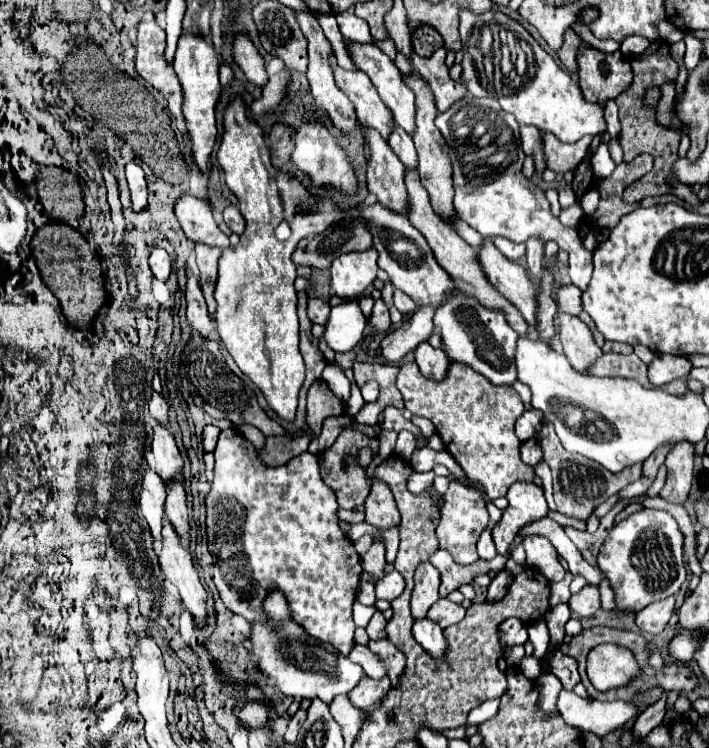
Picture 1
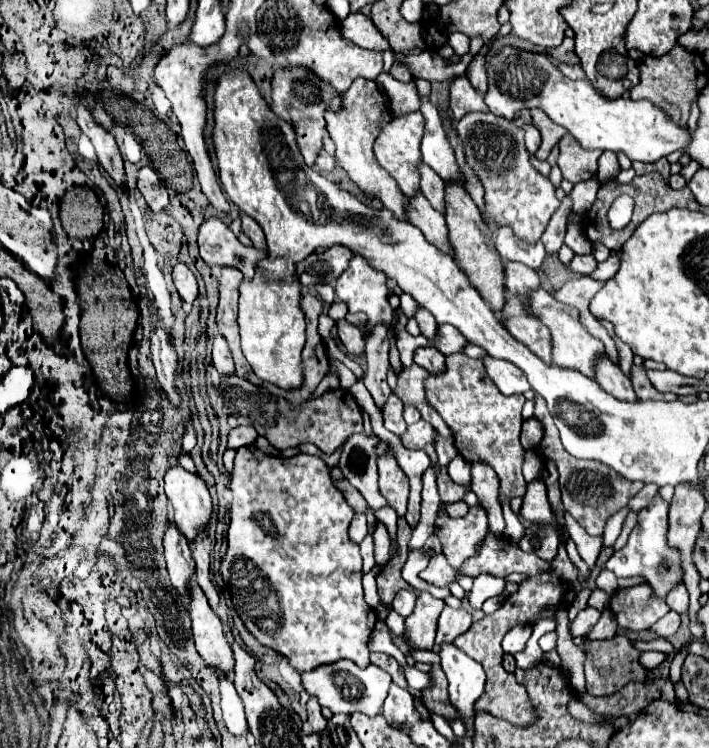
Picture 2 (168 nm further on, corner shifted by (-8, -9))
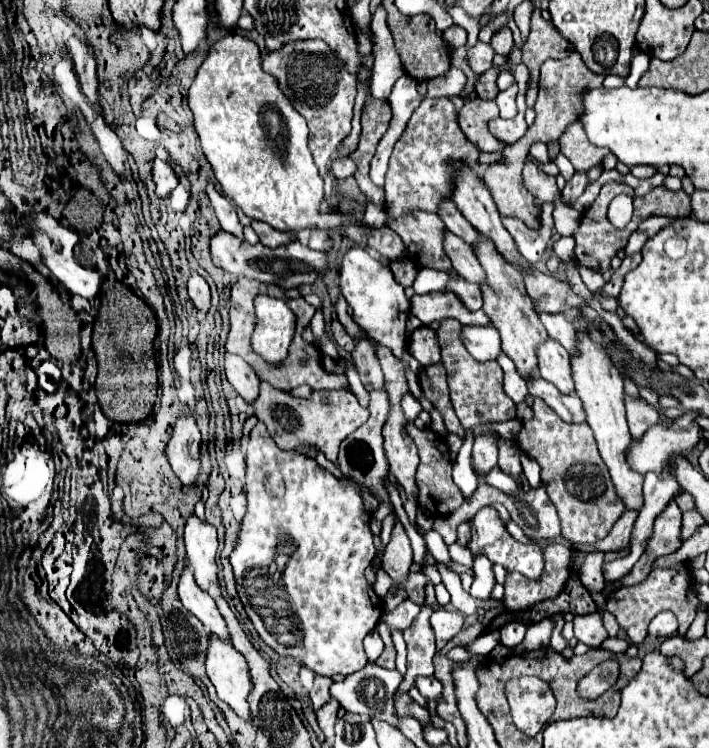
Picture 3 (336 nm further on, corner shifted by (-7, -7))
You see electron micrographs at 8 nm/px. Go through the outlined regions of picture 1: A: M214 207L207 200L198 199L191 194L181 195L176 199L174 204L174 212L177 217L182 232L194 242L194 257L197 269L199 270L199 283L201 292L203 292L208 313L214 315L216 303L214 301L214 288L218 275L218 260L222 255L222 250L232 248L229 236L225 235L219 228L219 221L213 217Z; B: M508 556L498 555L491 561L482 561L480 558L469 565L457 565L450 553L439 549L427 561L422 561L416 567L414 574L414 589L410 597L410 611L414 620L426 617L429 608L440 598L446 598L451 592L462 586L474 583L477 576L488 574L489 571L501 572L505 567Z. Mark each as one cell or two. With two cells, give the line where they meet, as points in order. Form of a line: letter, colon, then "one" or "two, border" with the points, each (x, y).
A: two, border (194, 243), (211, 244), (221, 250)
B: two, border (428, 559), (440, 574), (437, 592), (440, 597)

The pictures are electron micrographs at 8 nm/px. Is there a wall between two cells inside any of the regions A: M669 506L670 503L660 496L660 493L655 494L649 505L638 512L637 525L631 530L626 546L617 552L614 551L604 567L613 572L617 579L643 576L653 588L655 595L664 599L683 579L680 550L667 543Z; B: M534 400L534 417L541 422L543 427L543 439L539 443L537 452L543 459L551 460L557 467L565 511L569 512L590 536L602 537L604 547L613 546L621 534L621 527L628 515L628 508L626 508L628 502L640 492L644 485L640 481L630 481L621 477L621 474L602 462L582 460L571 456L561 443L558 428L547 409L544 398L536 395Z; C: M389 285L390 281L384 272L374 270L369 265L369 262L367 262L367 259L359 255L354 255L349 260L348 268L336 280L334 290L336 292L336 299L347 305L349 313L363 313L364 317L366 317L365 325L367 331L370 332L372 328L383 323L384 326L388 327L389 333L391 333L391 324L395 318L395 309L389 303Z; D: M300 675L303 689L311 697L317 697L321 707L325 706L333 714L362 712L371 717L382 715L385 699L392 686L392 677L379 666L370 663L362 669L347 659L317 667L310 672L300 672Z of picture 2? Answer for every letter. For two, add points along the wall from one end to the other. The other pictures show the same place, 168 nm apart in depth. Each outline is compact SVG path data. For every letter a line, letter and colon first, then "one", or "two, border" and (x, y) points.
A: one
B: two, border (625, 508), (619, 509), (605, 522), (602, 536)
C: one
D: one

